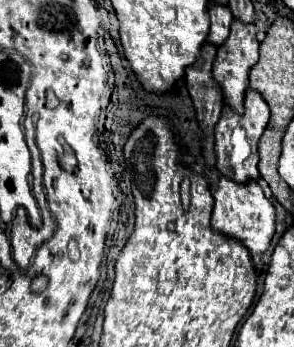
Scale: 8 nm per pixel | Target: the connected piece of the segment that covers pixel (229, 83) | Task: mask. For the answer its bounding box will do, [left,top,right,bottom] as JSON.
[213,22,259,112]

